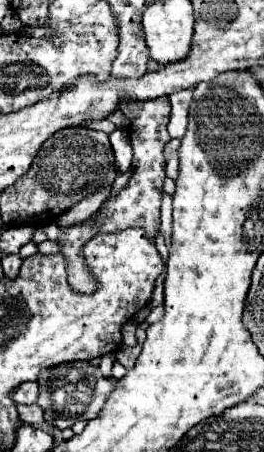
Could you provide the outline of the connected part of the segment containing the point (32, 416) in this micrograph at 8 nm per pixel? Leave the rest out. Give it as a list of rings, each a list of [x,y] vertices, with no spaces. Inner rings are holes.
[[[16,405],[16,409],[20,413],[20,421],[24,421],[24,423],[28,423],[32,427],[46,423],[38,405]]]

